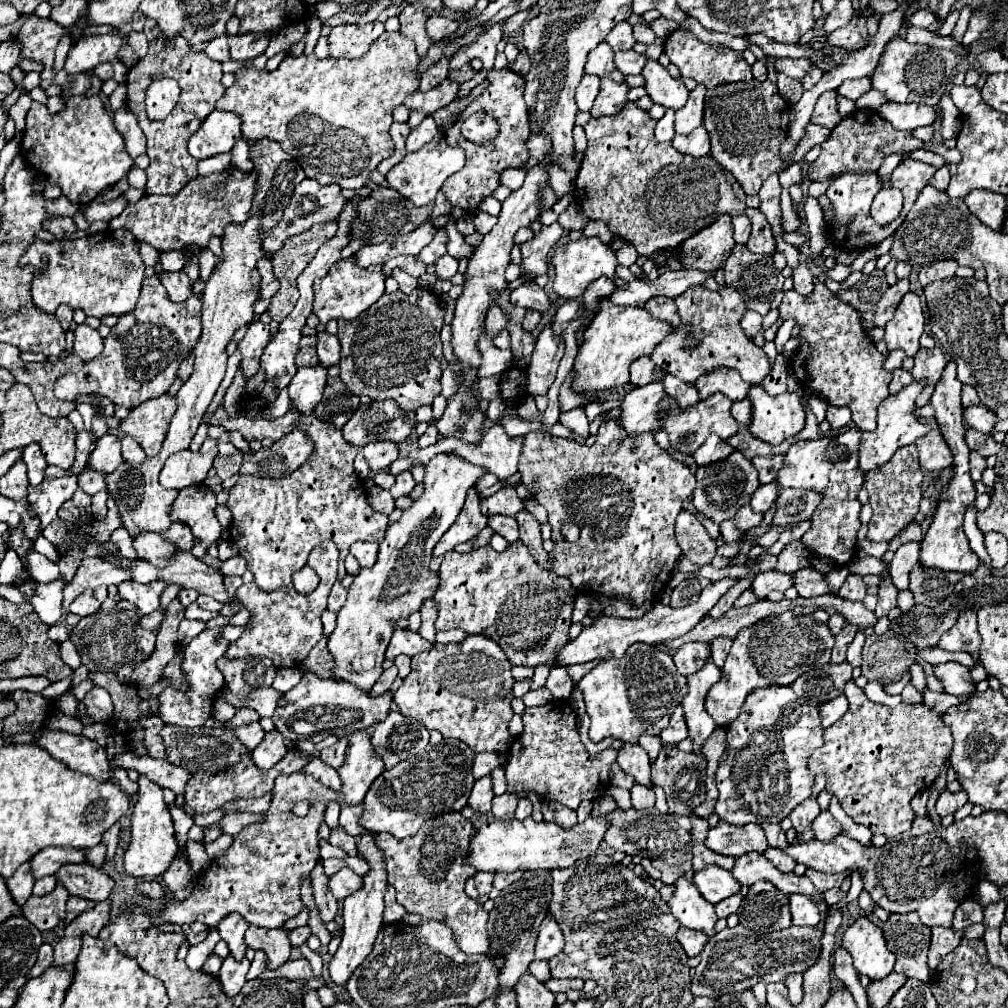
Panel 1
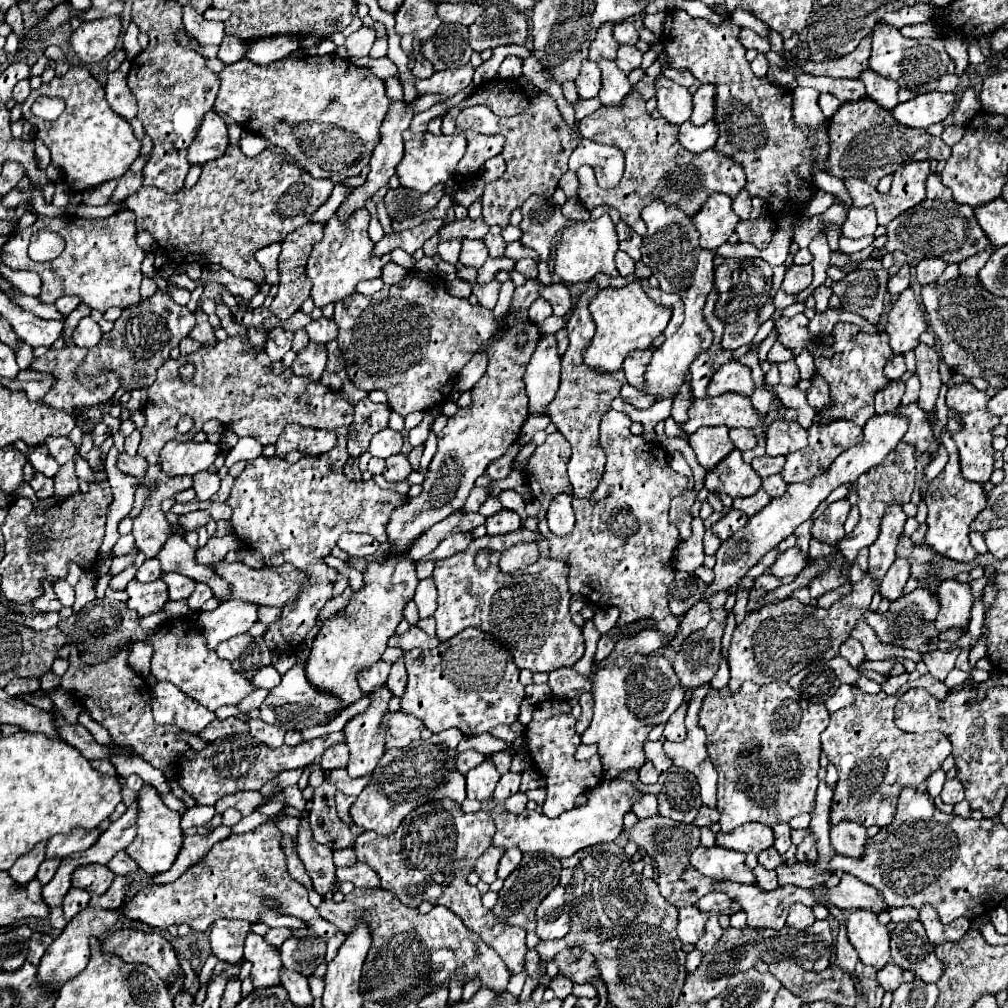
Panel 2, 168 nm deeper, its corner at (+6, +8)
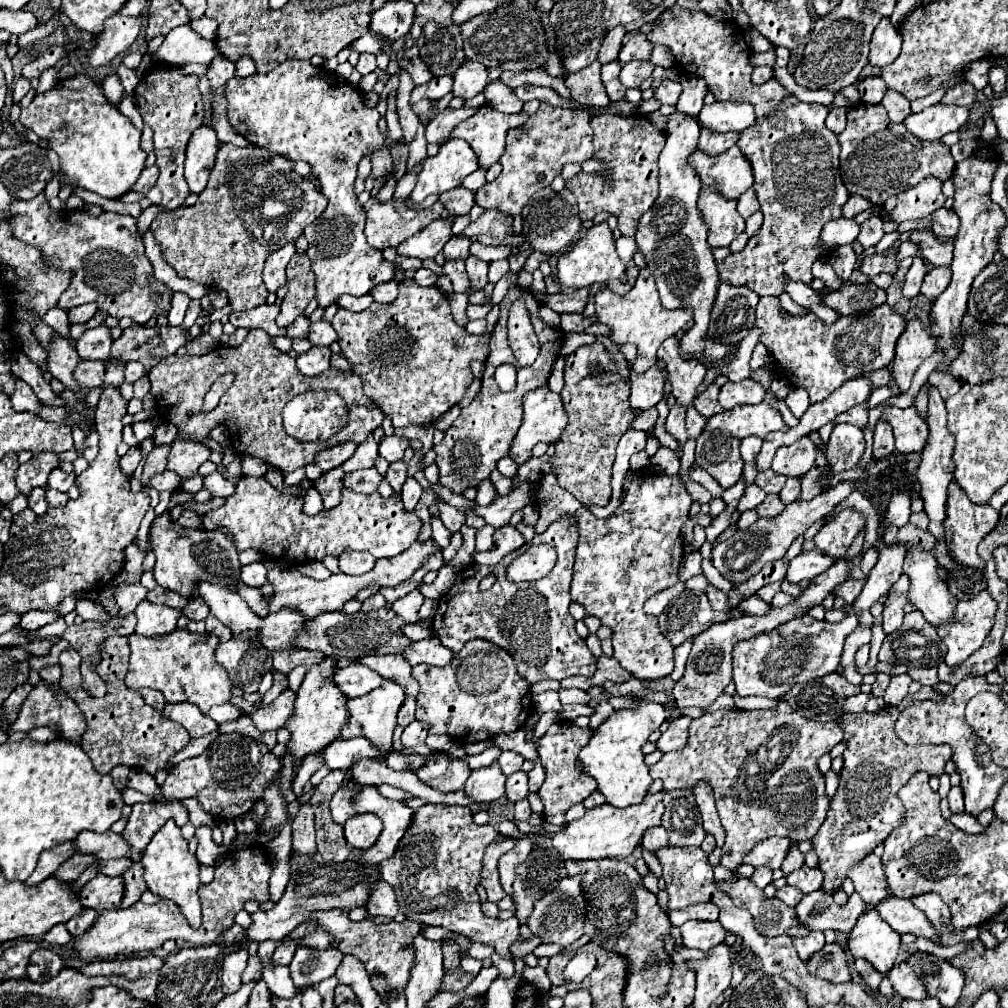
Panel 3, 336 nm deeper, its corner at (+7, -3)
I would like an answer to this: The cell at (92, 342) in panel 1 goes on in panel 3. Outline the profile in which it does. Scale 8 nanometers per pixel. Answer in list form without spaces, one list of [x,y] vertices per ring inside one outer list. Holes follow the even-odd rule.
[[[96,326],[92,330],[86,330],[80,340],[76,342],[76,352],[82,360],[108,360],[110,358],[110,328]]]

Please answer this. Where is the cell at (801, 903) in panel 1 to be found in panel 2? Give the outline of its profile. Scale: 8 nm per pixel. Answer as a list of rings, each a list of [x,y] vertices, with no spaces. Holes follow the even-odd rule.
[[[795,903],[789,911],[789,917],[787,917],[787,927],[795,927],[795,929],[805,929],[805,927],[811,927],[815,923],[815,915],[813,915],[813,909],[801,905],[801,903]]]

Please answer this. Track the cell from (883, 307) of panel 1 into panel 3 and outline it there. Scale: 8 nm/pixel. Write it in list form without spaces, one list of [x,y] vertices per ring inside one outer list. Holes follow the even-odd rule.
[[[914,258],[908,274],[906,274],[906,280],[904,280],[904,286],[902,286],[902,296],[904,298],[914,298],[918,292],[920,292],[920,282],[924,280],[924,274],[928,272],[926,268],[926,262],[920,260],[920,258]]]

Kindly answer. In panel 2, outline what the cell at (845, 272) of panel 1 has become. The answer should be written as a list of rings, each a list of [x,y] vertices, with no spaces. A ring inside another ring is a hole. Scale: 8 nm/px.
[[[923,201],[917,207],[911,207],[909,211],[901,213],[887,225],[887,245],[883,249],[875,249],[871,255],[883,255],[885,251],[903,251],[911,261],[921,261],[925,257],[939,257],[947,263],[961,263],[967,257],[975,255],[977,251],[983,251],[989,247],[989,239],[981,231],[979,223],[975,221],[973,209],[969,205],[953,205],[953,203],[933,203]]]

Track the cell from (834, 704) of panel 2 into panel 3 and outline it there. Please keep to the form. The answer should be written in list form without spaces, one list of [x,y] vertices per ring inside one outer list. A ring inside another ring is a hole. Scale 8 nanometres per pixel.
[[[856,694],[856,696],[848,696],[846,700],[844,700],[844,710],[842,712],[862,712],[864,710],[864,706],[866,706],[866,702],[868,702],[868,694]]]

